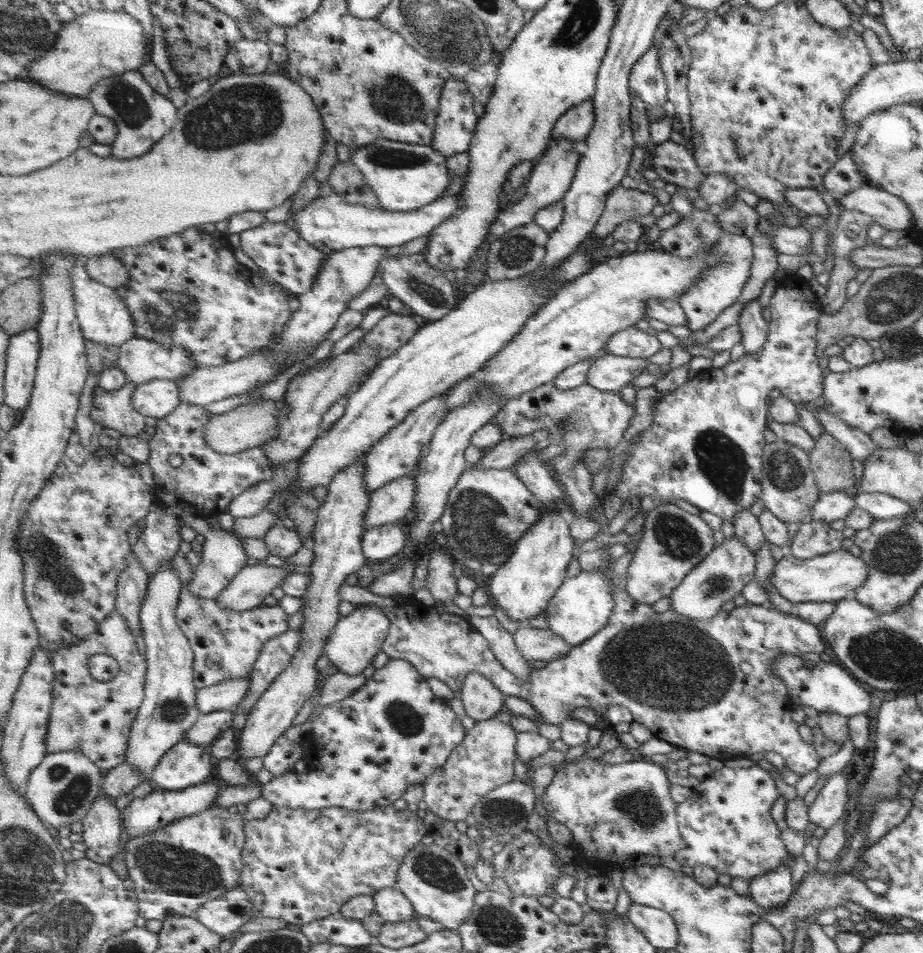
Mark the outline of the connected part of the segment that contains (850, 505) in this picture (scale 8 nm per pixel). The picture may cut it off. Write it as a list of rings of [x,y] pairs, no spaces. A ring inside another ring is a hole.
[[[833,490],[833,492],[821,492],[821,496],[817,498],[813,512],[811,512],[811,520],[813,522],[821,522],[821,524],[831,524],[835,520],[845,520],[849,516],[851,510],[855,510],[855,494],[847,492],[847,490]]]

